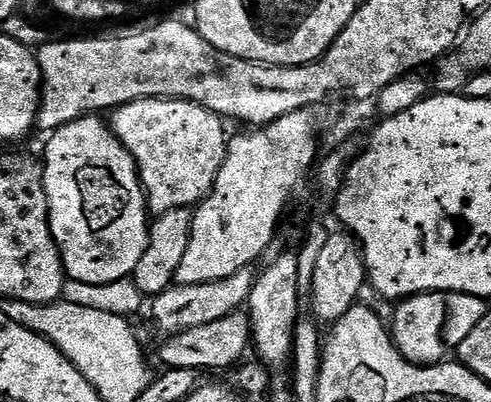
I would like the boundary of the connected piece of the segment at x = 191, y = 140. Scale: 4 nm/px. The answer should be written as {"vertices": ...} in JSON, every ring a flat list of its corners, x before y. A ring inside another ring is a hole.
{"vertices":[[146,97,140,101,130,101,110,114,109,124,129,155,133,155,143,192,147,195,148,210,155,215,198,206,214,187,221,163,225,163,227,158,229,132,223,126,226,125,224,118,195,101,180,101,178,97]]}

